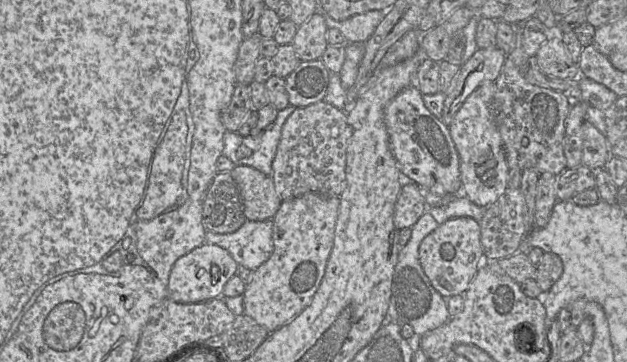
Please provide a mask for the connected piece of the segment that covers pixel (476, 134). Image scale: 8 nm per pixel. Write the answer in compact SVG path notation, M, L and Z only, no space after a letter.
M486 80L480 83L448 125L460 158L462 194L481 207L487 207L495 202L507 190L510 170L503 151L501 136L489 109L495 89L494 81Z

